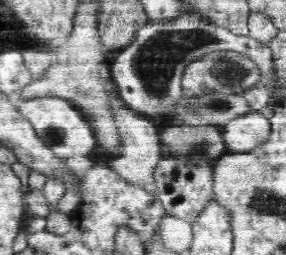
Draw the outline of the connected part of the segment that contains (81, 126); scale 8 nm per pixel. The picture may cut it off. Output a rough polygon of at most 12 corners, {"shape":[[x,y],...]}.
{"shape":[[70,100],[17,107],[57,158],[88,155],[96,128]]}

